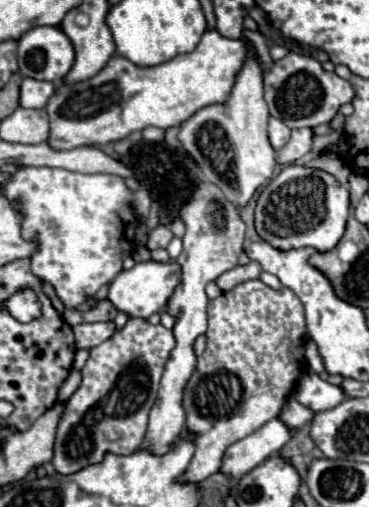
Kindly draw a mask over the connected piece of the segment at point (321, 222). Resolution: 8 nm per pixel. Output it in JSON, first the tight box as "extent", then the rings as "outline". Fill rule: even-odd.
{"extent":[254,164,350,252],"outline":[[[290,164],[260,192],[254,210],[254,228],[264,242],[278,250],[308,246],[316,252],[328,252],[344,236],[348,214],[350,194],[332,174]]]}

